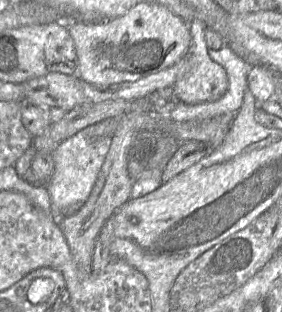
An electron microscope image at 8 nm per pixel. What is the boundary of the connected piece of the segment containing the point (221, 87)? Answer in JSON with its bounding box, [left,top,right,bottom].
[174,19,228,104]

